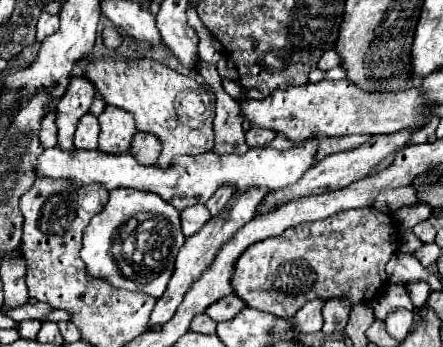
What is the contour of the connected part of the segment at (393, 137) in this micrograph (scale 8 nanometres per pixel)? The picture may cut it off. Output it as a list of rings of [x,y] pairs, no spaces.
[[[401,131],[401,133],[391,133],[391,135],[373,135],[371,141],[367,141],[365,145],[351,149],[351,151],[343,151],[343,153],[333,153],[329,157],[325,157],[323,161],[319,161],[317,165],[313,165],[313,169],[307,169],[301,177],[301,181],[297,181],[297,185],[289,185],[289,189],[279,189],[277,193],[267,193],[261,201],[261,205],[257,207],[257,211],[267,211],[267,209],[277,209],[289,201],[301,199],[301,197],[309,197],[309,195],[321,195],[321,193],[331,193],[337,189],[345,189],[347,185],[351,185],[353,181],[359,181],[361,177],[367,177],[369,171],[381,161],[385,159],[389,153],[399,151],[405,143],[407,137],[411,135],[411,131]]]

